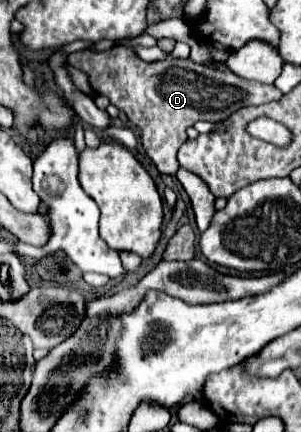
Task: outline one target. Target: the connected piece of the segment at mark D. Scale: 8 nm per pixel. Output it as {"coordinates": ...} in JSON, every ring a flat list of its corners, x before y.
{"coordinates":[[113,46,103,52,91,52,91,50,73,52,73,54,67,54,67,62,73,64,75,68,83,70,89,76,89,84,91,84,93,92,107,96,111,100,111,104,115,104,119,110,123,110,127,114,127,118,141,130,141,146,161,174,175,174,179,170,177,150,183,144,183,140,187,140,185,130,189,126,193,126,197,120,227,120,233,112,237,112,243,106,265,104,265,102,279,100,283,96,275,86,241,80,233,72,217,72,207,66,203,68,201,64,193,62,191,58,185,58,185,60,167,58,167,60,159,60,159,62,145,62,127,46]]}

